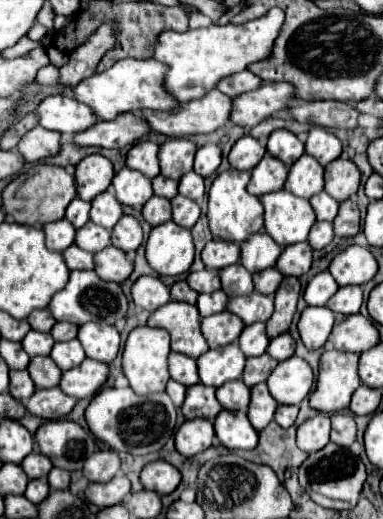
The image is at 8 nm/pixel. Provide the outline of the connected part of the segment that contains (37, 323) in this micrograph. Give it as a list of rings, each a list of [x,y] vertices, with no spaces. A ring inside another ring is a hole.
[[[44,308],[44,310],[34,310],[34,312],[28,316],[28,324],[32,326],[32,330],[50,332],[52,326],[56,324],[56,320],[54,320],[54,316],[50,314],[50,310]]]

